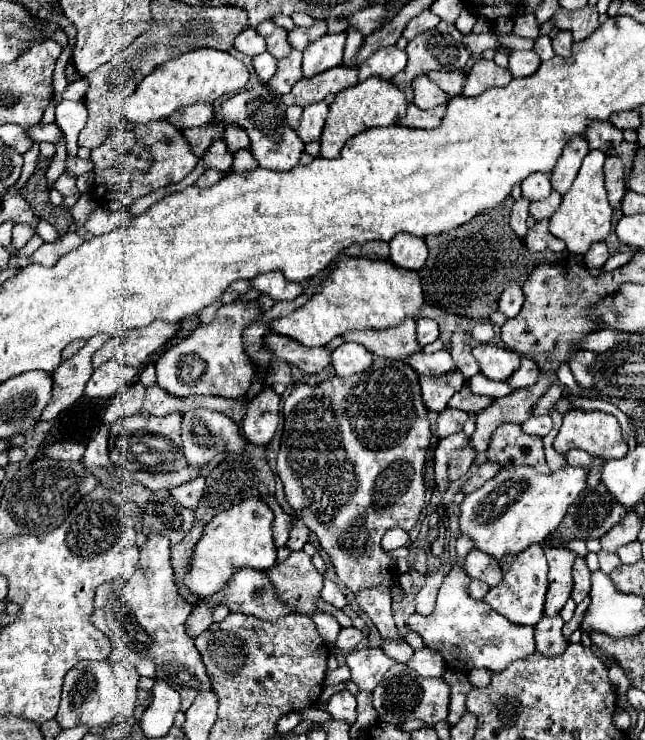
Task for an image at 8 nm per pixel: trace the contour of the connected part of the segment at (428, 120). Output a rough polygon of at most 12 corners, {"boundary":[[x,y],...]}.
{"boundary":[[407,106],[399,122],[407,128],[437,128],[447,106]]}

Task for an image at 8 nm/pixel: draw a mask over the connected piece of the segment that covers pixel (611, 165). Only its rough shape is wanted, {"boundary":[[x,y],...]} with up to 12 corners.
{"boundary":[[605,160],[605,188],[611,208],[619,210],[625,194],[623,164]]}

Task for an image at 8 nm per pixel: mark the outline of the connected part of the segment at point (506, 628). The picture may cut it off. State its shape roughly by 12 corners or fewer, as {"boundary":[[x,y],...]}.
{"boundary":[[457,560],[433,614],[409,628],[449,666],[499,672],[535,652],[531,626],[515,626],[467,594]]}

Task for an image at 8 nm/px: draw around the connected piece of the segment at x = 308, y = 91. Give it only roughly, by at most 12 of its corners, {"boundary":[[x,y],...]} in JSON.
{"boundary":[[335,66],[299,80],[281,100],[309,106],[357,84],[357,68]]}

